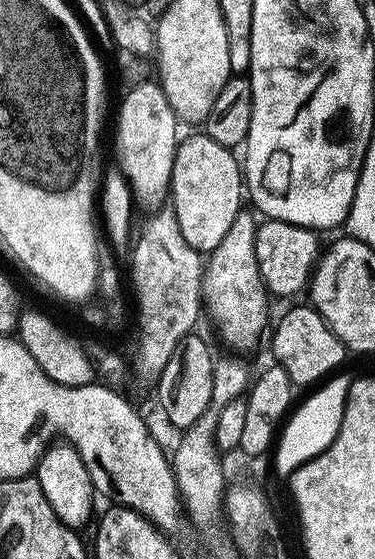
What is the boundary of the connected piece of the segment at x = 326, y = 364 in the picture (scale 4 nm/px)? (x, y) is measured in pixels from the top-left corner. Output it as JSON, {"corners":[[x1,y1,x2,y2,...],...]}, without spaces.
{"corners":[[310,305,304,307,288,306,287,312,274,324,271,332,270,354,275,354,274,362,287,368,292,384,296,388,307,387,326,380,332,373,338,372,343,358,349,355,343,342,329,329,329,325,318,311]]}

